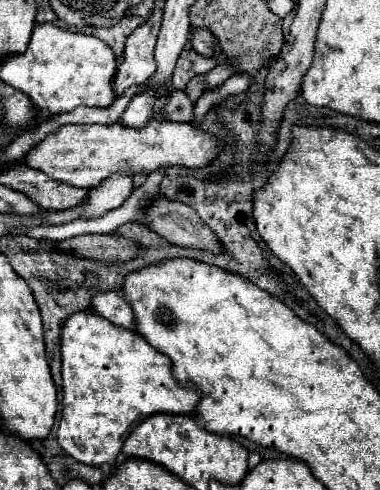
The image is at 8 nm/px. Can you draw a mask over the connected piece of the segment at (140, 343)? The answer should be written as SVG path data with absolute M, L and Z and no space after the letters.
M92 310L66 316L62 338L62 420L58 444L78 462L90 466L114 464L130 426L154 412L190 414L198 404L194 386L180 386L172 376L172 362L152 348L138 332L118 328Z

